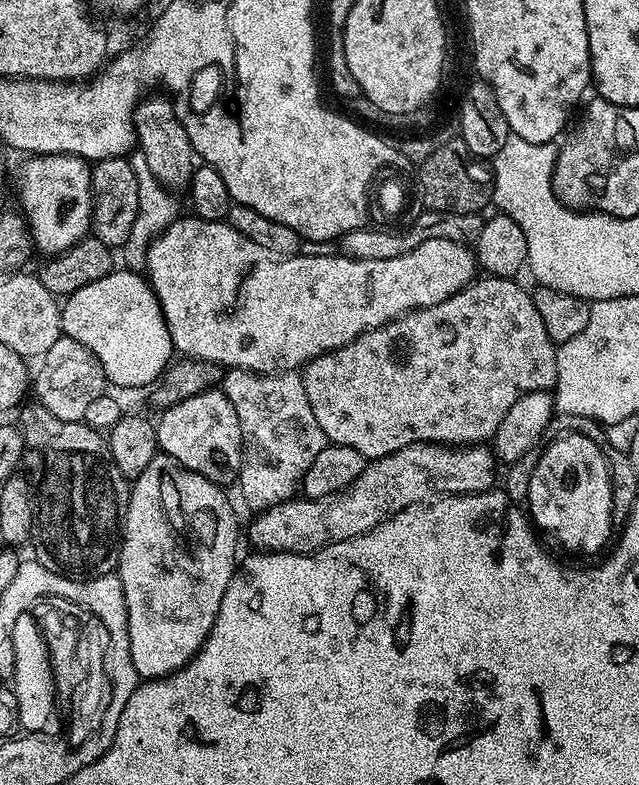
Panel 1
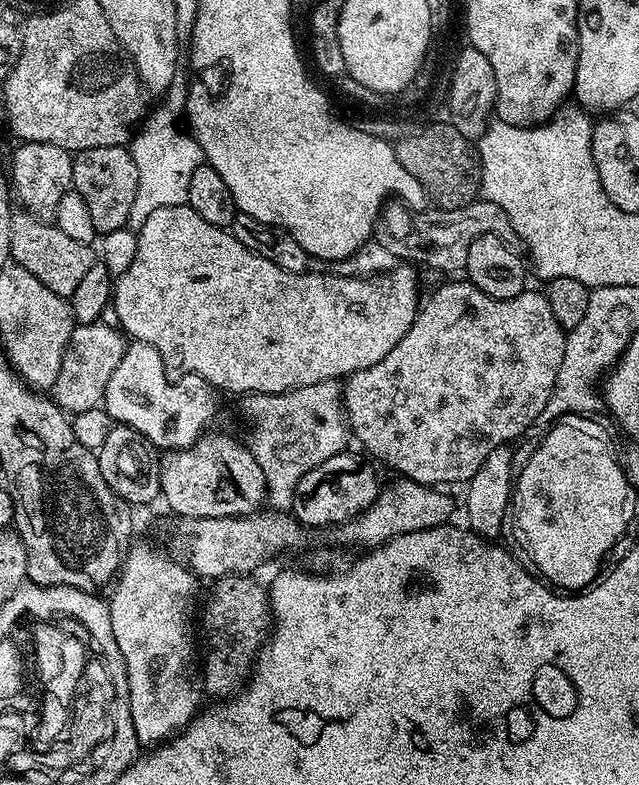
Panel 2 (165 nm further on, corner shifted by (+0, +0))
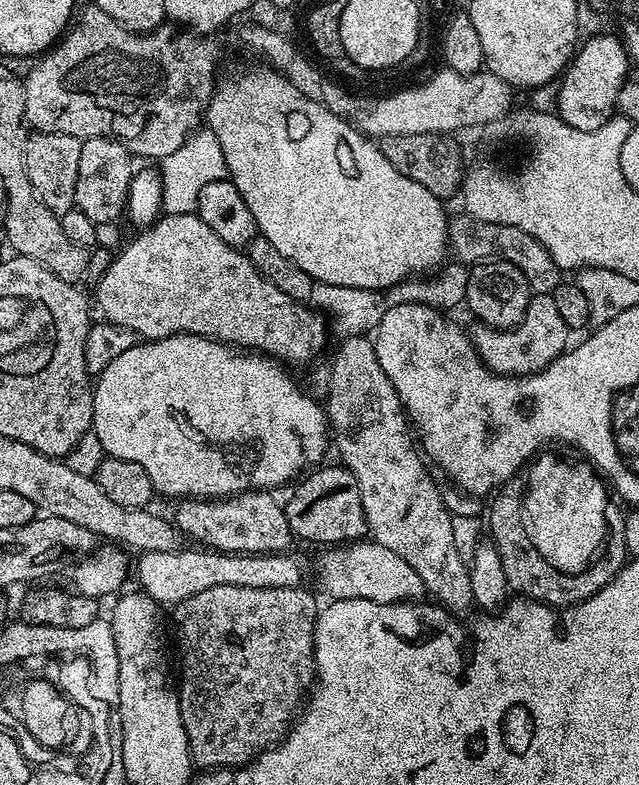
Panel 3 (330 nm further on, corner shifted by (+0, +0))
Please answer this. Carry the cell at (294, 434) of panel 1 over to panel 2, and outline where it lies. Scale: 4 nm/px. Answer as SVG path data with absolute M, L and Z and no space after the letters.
M328 381L278 394L249 393L241 400L243 402L240 408L245 418L252 422L252 434L248 438L248 445L266 480L267 503L275 511L289 511L293 504L293 492L302 477L328 458L345 451L347 447L348 427L343 414L341 387L335 381Z

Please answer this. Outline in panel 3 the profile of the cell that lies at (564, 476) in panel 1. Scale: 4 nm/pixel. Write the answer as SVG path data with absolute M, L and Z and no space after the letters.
M537 455L526 472L524 529L534 550L538 550L550 566L560 572L585 572L608 539L606 506L610 502L609 489L591 464L544 455Z

